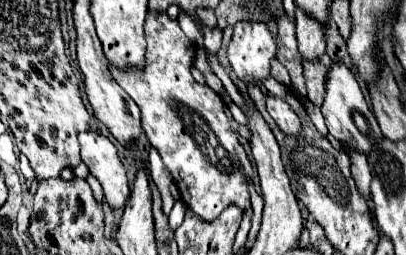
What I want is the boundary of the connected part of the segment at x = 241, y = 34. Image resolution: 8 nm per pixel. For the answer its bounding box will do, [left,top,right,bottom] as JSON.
[228,22,274,82]

